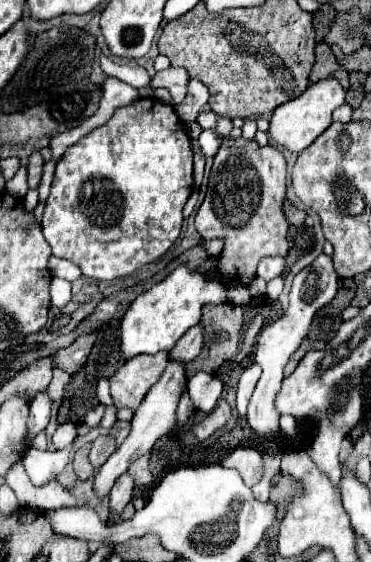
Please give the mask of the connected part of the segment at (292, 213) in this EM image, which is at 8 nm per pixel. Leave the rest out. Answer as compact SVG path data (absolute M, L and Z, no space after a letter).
M286 205L286 207L284 207L284 213L286 213L286 217L288 217L290 223L294 223L294 225L304 223L306 213L304 213L302 209L298 209L298 207L294 207L294 205Z

